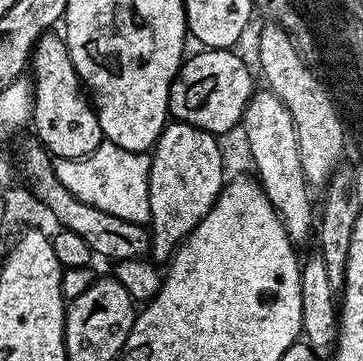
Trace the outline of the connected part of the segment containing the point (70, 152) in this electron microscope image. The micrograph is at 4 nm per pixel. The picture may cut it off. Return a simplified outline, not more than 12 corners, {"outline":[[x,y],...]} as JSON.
{"outline":[[43,33],[29,61],[33,128],[52,157],[105,137],[67,41]]}

